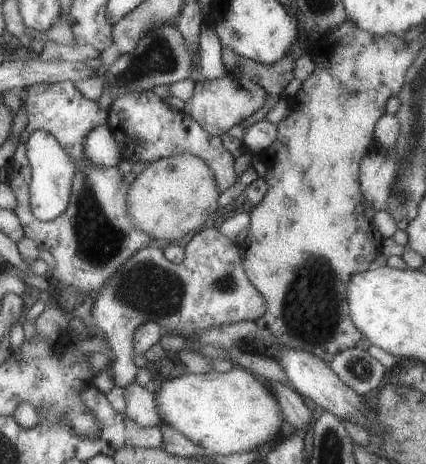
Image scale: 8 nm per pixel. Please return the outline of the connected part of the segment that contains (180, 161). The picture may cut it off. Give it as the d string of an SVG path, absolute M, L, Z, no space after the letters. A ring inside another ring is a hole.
M178 154L146 165L135 177L127 193L127 210L133 224L151 236L155 243L177 243L216 213L219 194L214 174L206 161L192 154Z

